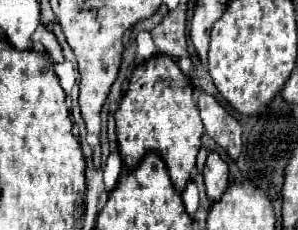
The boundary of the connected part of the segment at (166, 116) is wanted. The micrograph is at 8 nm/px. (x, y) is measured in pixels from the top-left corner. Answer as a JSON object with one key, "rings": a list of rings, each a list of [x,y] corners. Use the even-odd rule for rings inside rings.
{"rings":[[[156,54],[138,64],[132,70],[128,90],[114,118],[124,164],[128,168],[136,166],[146,152],[156,150],[168,166],[174,188],[182,192],[196,166],[196,154],[200,150],[200,136],[204,130],[198,108],[192,100],[190,80],[186,74],[182,74],[176,60],[164,54]]]}

